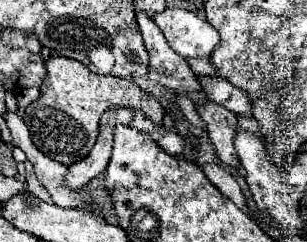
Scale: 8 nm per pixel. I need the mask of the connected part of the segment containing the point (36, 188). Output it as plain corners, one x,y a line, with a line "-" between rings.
29,161
25,162
26,167
26,182
28,184
28,191
34,194
37,198
45,202
52,202
51,196
48,191
43,187
37,179
33,171
33,165

